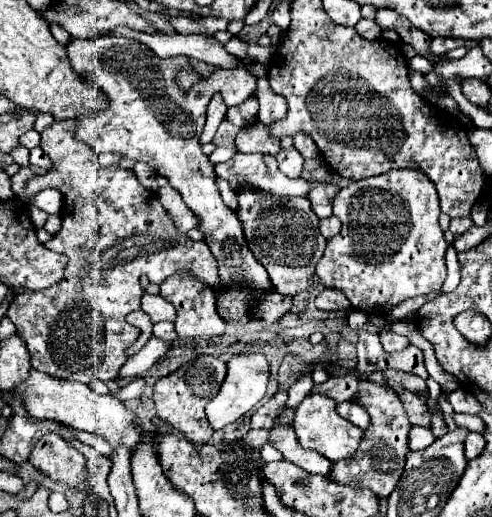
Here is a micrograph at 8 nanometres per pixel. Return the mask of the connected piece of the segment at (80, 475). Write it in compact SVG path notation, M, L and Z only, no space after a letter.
M57 433L41 437L33 447L29 461L63 485L81 489L87 481L85 457L77 449L69 447L63 437L57 437Z

